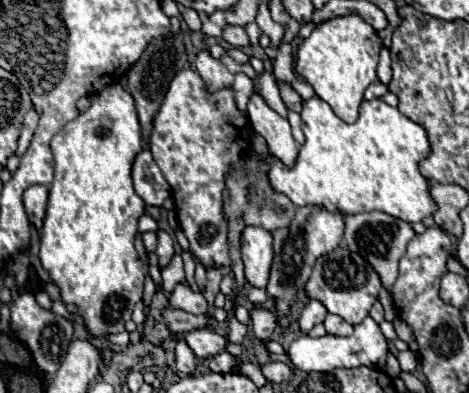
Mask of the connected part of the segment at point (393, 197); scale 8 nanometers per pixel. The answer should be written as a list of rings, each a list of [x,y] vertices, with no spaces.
[[[314,96],[312,100],[304,102],[300,116],[306,142],[300,148],[298,160],[292,168],[286,168],[280,160],[272,162],[268,178],[270,188],[274,192],[286,194],[296,206],[318,204],[332,212],[340,210],[342,214],[380,210],[406,222],[422,222],[424,218],[432,216],[438,210],[434,198],[430,196],[430,180],[426,180],[418,168],[420,162],[426,160],[426,156],[430,156],[430,142],[426,130],[414,120],[402,116],[398,108],[388,106],[378,98],[372,102],[362,102],[360,118],[354,124],[346,124],[334,114],[334,110],[322,98]]]

